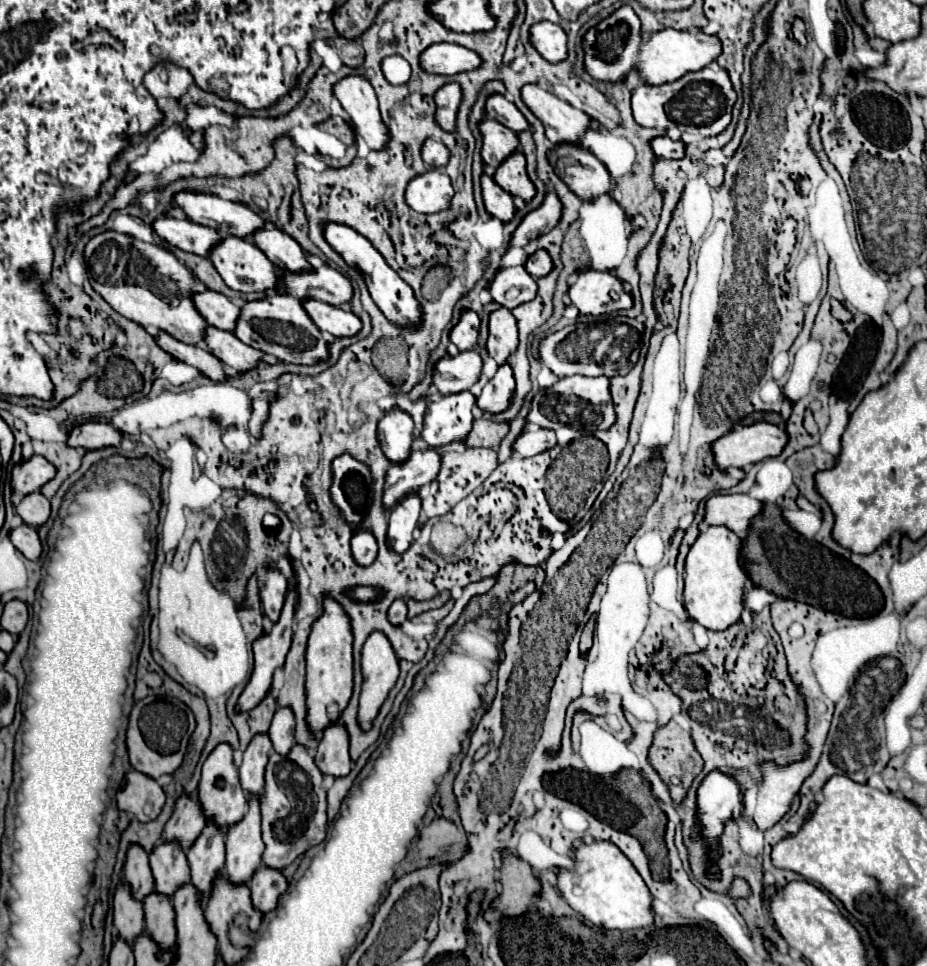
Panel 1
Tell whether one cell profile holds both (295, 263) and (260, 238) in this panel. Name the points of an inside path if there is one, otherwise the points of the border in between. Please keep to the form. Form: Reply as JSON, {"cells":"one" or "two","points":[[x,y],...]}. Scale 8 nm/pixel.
{"cells":"one","points":[[278,249]]}

